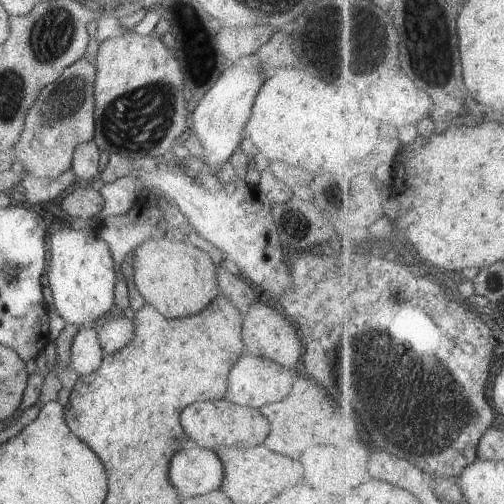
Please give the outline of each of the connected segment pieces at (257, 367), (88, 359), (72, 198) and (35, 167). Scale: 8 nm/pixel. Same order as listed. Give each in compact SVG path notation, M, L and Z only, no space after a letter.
M243 354L235 362L227 378L227 390L224 399L233 404L258 409L265 404L279 402L289 394L295 380L295 370L282 367L280 364L263 357Z
M81 325L72 336L70 344L70 368L80 377L97 370L103 360L103 352L93 326Z
M82 184L63 198L60 208L66 212L66 218L83 221L96 216L103 205L100 192L93 190L88 184Z
M86 53L66 66L55 82L46 84L29 107L24 118L24 127L18 141L11 148L10 155L20 161L23 172L35 178L53 177L64 173L72 165L73 149L82 142L94 138L94 98L93 87L96 77L96 59L88 60Z

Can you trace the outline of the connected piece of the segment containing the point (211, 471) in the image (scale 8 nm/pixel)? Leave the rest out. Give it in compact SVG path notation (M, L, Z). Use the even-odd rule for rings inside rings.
M192 443L173 454L169 462L169 482L181 500L219 489L223 475L221 461L214 451Z

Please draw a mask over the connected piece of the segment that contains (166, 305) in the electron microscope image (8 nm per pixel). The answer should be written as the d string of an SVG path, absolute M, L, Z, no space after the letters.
M145 239L132 250L133 284L143 301L153 306L165 319L197 314L219 294L215 267L207 253L181 241Z

